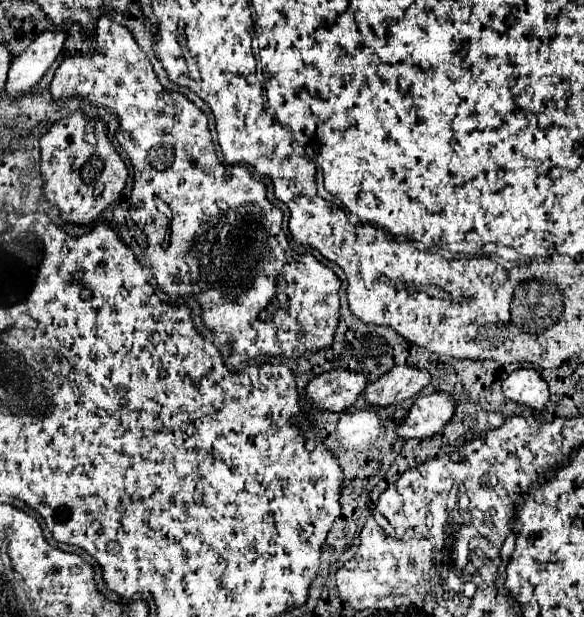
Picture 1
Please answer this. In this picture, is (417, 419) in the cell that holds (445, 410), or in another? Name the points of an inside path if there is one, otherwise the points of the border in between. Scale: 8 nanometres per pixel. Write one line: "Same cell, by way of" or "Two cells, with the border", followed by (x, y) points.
Same cell, by way of (431, 409)

